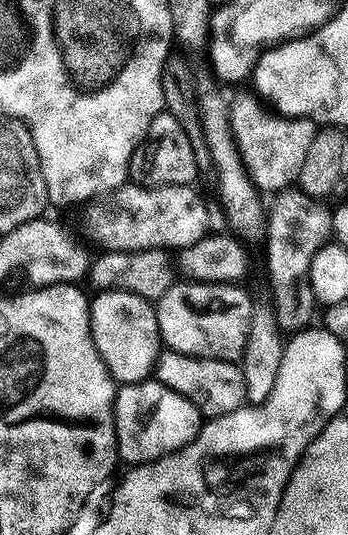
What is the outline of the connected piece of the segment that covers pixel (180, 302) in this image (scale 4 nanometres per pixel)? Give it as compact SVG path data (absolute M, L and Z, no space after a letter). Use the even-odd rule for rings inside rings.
M183 280L154 305L162 344L171 353L237 362L246 350L252 304L238 283ZM183 283L183 285L182 285Z

